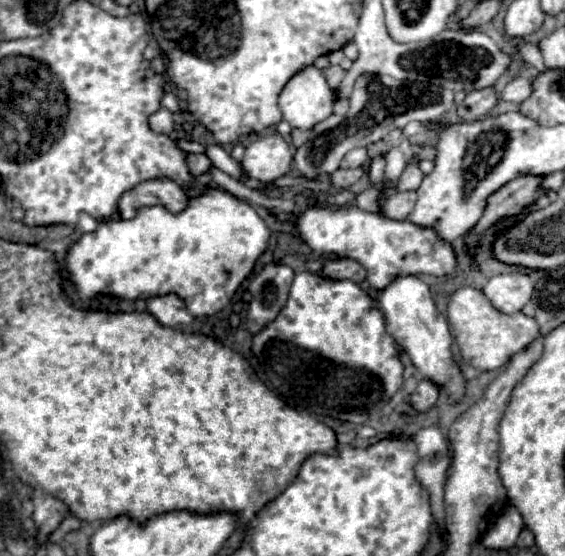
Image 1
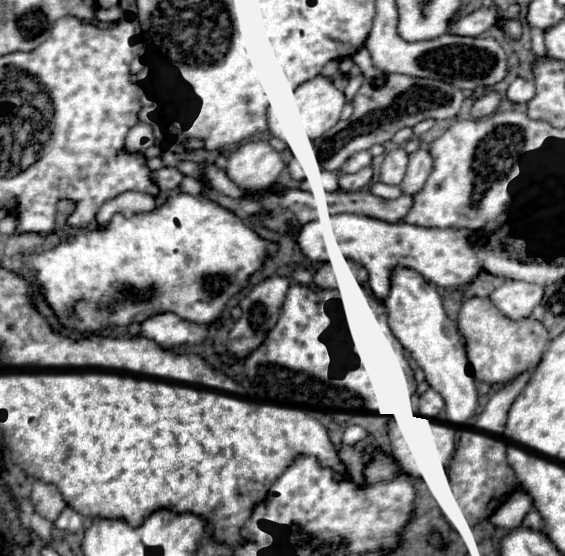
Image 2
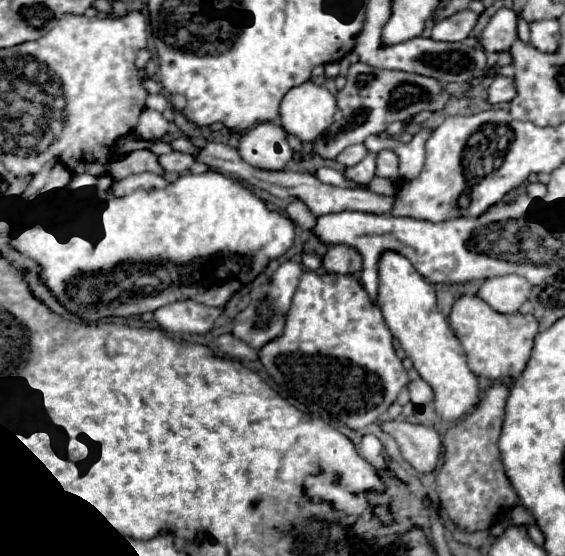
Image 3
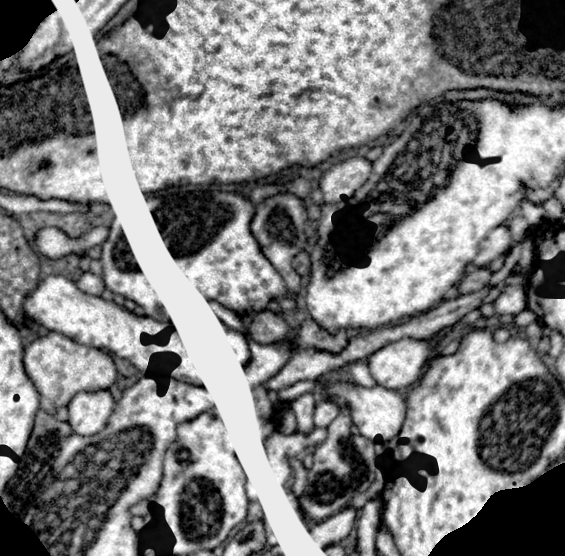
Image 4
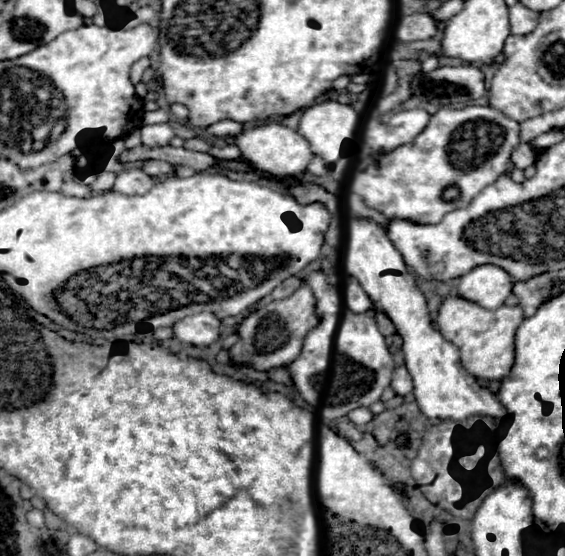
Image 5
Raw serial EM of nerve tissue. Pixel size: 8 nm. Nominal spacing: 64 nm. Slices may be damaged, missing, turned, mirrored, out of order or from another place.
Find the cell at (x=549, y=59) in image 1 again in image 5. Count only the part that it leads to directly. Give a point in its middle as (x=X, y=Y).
(x=524, y=21)

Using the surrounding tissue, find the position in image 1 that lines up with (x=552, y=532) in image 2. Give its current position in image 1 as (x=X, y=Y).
(x=547, y=548)

